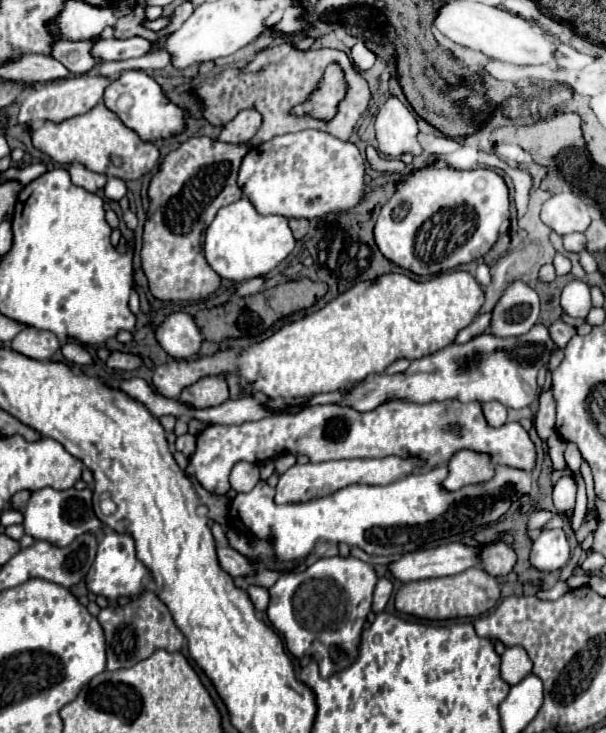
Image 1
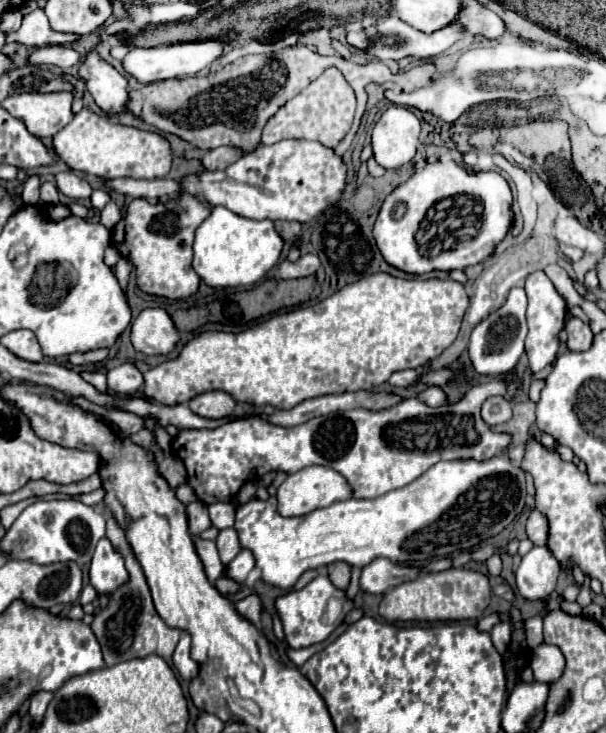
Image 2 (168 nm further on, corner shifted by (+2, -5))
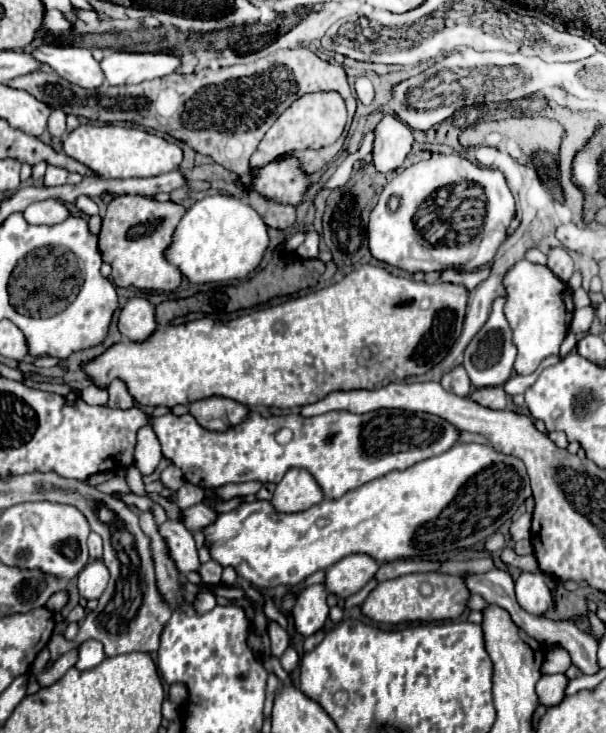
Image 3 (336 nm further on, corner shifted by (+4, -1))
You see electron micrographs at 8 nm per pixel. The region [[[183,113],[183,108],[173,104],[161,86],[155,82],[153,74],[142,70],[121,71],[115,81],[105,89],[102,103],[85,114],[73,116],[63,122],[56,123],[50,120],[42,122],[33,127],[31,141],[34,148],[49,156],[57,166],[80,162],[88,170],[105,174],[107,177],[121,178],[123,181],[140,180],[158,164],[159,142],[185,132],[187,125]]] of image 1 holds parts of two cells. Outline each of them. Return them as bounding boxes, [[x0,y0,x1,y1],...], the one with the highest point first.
[[103,70,185,144],[31,102,160,181]]

